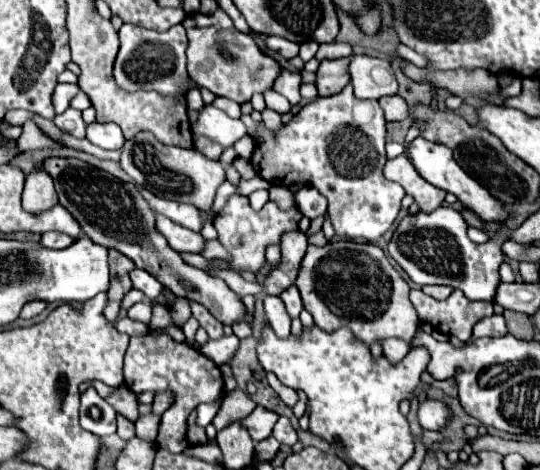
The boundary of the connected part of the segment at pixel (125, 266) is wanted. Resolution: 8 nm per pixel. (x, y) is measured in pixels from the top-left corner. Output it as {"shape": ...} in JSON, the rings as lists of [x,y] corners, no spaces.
{"shape":[[[110,250],[110,288],[108,288],[108,308],[104,310],[106,318],[110,322],[116,322],[120,300],[122,296],[132,288],[132,282],[128,278],[128,272],[134,268],[132,260],[128,256],[120,254],[118,250]]]}

